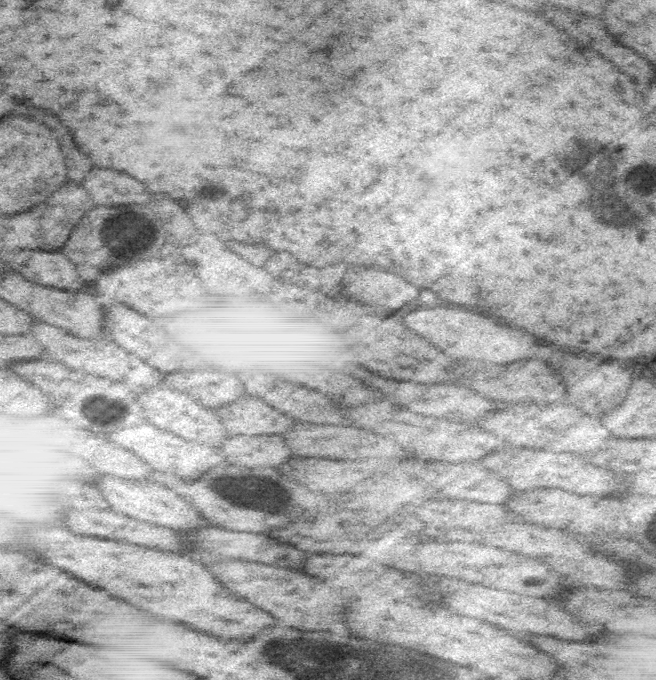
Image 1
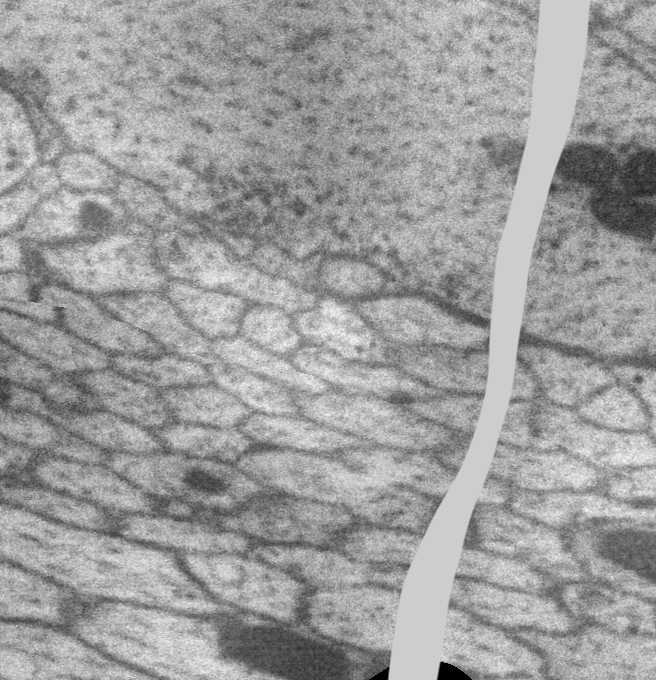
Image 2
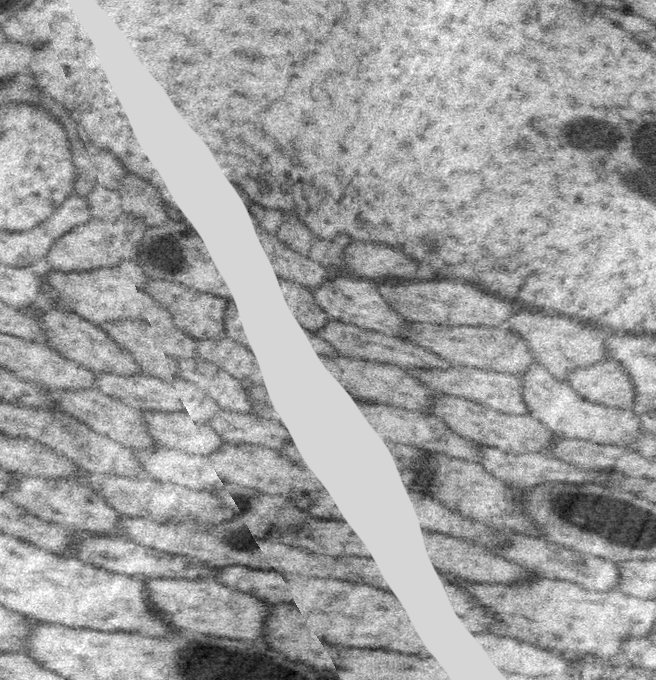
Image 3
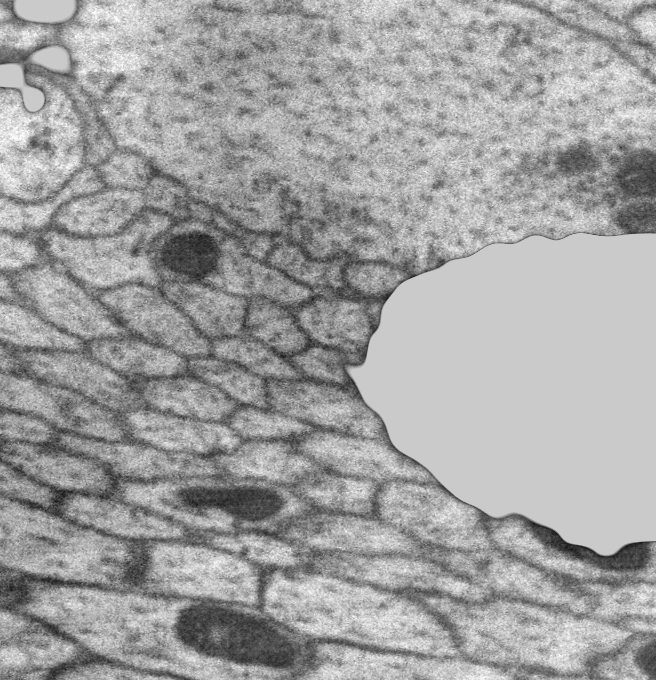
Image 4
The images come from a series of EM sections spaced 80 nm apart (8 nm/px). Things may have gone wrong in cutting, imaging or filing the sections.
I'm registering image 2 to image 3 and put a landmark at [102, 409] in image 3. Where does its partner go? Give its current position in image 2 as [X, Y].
[99, 382]

